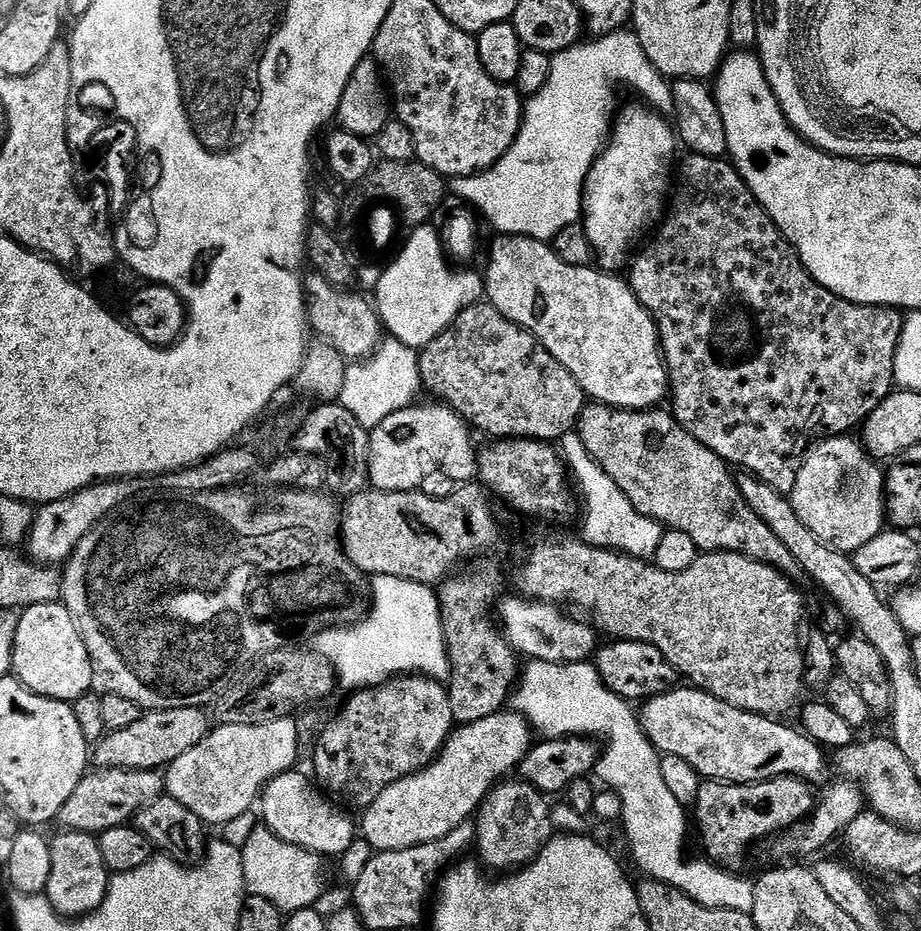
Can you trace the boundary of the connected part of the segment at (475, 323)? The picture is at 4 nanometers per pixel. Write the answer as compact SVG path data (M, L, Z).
M471 304L453 322L452 327L424 347L419 358L420 383L432 395L429 397L447 404L477 433L480 431L492 436L488 438L560 442L579 425L580 412L584 409L586 397L574 374L570 374L570 370L566 370L562 362L548 353L546 346L540 344L534 333L519 328L492 304Z

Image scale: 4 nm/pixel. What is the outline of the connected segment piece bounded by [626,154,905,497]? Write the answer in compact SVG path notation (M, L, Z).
M691 154L685 157L685 160L683 157L679 161L678 171L674 176L674 195L655 233L656 240L649 239L639 249L640 257L638 252L631 261L626 279L632 285L632 293L636 295L638 302L652 315L656 333L660 335L660 351L664 353L664 366L668 370L670 385L670 401L672 400L670 411L676 421L698 443L718 454L718 458L722 458L733 469L741 468L739 470L741 473L756 476L766 486L772 486L782 495L791 497L794 482L814 441L819 442L828 439L829 436L851 433L853 431L851 428L859 429L867 416L894 390L896 378L894 358L905 317L895 308L878 304L855 304L853 300L843 300L841 296L835 296L833 292L823 288L804 268L804 263L780 227L768 217L766 209L756 201L755 194L736 171L735 164L724 158L706 158Z

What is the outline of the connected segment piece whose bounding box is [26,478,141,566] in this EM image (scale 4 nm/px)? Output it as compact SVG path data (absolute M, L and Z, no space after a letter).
M128 478L101 481L64 499L41 505L33 513L31 530L26 537L26 549L28 548L29 552L27 555L35 563L49 566L65 563L92 525L99 523L139 495L139 484L139 481Z

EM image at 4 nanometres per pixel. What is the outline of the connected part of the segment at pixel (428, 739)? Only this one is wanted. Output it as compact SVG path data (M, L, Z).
M397 676L376 688L353 691L349 696L352 697L345 702L344 709L321 734L320 745L312 756L312 768L316 771L315 783L329 797L335 798L341 805L353 804L357 810L363 810L372 805L374 798L378 798L386 786L422 771L435 760L454 731L454 721L447 687L439 680L431 680L429 676Z

